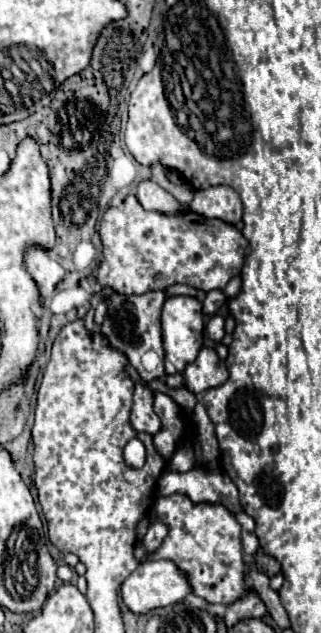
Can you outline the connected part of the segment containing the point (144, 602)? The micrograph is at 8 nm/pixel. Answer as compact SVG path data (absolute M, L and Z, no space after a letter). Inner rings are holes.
M144 560L136 572L132 572L122 584L122 602L134 614L148 614L156 608L164 608L184 600L190 594L190 586L182 580L182 572L170 564L170 560Z

